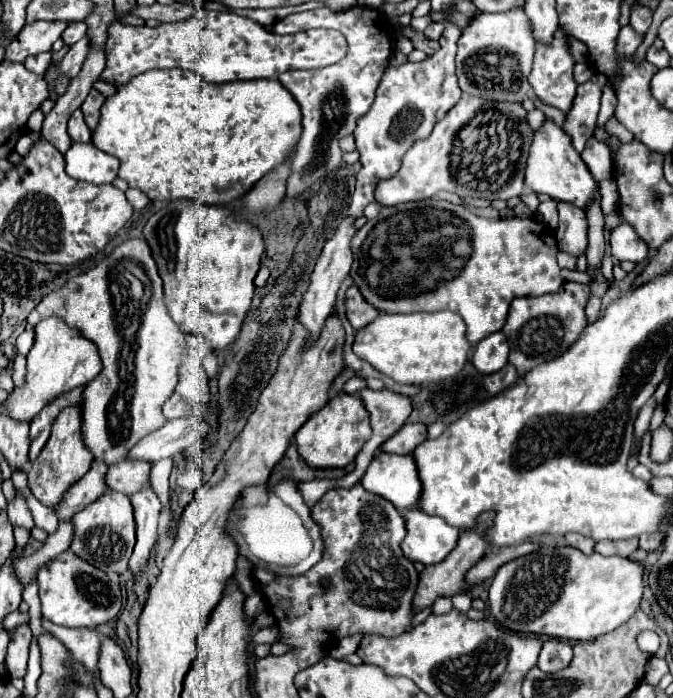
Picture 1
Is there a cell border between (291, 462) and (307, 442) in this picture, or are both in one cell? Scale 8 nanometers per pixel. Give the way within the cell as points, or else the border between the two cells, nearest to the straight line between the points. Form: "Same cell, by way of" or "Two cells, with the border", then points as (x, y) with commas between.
Two cells, with the border (293, 440), (297, 443), (299, 454), (310, 467), (314, 469), (344, 468)

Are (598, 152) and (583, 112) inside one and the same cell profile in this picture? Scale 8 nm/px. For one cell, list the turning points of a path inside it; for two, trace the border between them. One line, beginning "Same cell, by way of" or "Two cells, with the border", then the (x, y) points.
Two cells, with the border (581, 154), (582, 151), (584, 151), (584, 147), (586, 146), (588, 139), (591, 139), (594, 136)

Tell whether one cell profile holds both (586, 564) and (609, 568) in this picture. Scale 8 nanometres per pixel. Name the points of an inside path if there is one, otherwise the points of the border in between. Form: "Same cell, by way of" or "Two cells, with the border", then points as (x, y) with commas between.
Same cell, by way of (598, 568)

